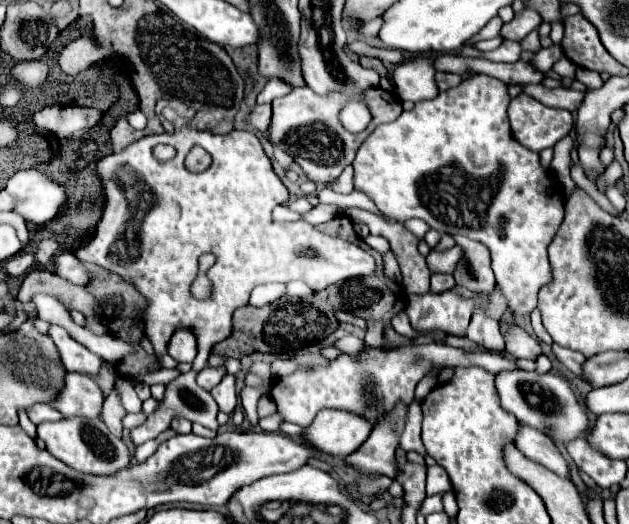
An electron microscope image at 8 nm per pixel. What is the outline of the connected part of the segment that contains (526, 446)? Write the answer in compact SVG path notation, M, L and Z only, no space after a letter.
M520 426L518 436L516 436L516 448L524 456L528 456L528 460L534 460L536 464L542 464L544 468L548 468L556 476L570 478L568 464L562 458L560 450L540 430L534 430L534 428L528 428L528 426Z

